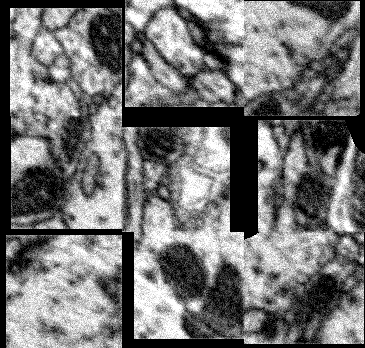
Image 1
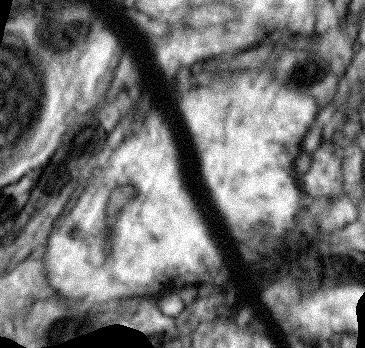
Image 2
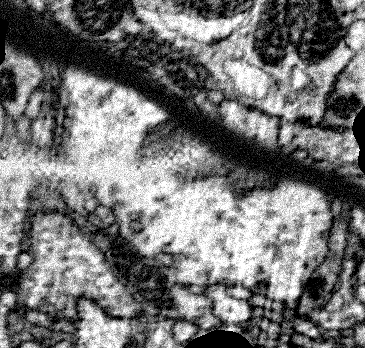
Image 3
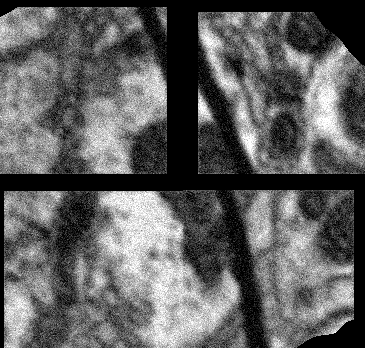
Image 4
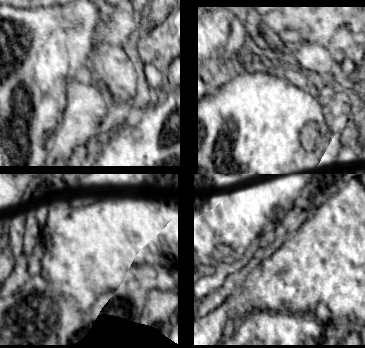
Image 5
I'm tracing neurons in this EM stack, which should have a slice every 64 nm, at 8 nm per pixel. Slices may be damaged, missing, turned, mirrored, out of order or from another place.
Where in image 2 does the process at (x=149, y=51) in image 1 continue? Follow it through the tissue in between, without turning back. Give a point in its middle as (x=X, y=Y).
(x=353, y=157)

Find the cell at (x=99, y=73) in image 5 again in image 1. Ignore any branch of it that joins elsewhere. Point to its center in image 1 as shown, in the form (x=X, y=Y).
(x=45, y=47)

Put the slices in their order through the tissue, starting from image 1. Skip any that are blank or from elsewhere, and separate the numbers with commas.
1, 2, 3, 4, 5

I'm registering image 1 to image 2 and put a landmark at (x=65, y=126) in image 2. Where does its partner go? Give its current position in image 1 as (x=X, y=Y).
(x=191, y=141)

